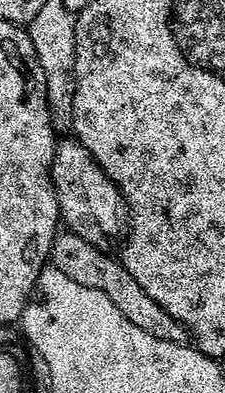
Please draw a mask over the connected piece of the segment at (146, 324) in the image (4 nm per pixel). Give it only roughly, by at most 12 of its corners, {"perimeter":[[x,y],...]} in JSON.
{"perimeter":[[59,231],[49,261],[105,291],[129,323],[188,344],[185,326],[109,252]]}

